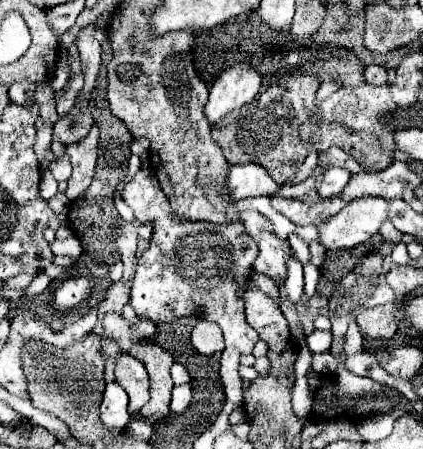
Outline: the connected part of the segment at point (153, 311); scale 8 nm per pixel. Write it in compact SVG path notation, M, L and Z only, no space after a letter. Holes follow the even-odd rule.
M140 170L124 188L122 198L134 210L140 222L154 222L154 234L148 250L140 256L138 268L132 280L130 306L136 316L150 318L152 322L172 322L180 316L200 316L216 322L224 330L226 350L220 358L220 380L224 388L224 408L212 426L226 426L228 416L243 404L242 378L238 374L240 356L252 354L254 344L260 340L258 332L246 322L242 286L252 272L252 262L258 256L258 246L246 234L244 224L210 224L192 222L174 216L166 194L156 182L154 170ZM202 244L214 244L218 248L218 260L214 264L202 264Z

